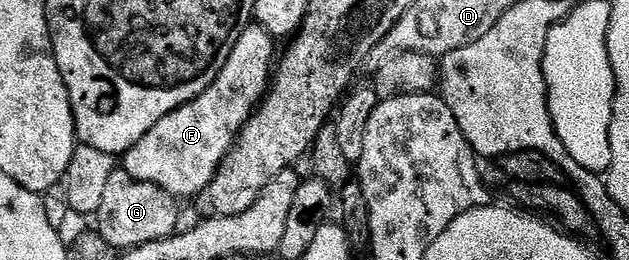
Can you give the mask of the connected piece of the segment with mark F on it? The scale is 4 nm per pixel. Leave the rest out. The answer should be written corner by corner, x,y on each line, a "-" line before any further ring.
251,23
244,31
244,35
236,39
236,47
232,47
232,55
228,55
228,63
224,63
220,75
216,75
212,84
187,105
182,105
176,111
164,115
164,119
160,119
160,123
156,123
156,127
152,127
152,131
144,135
144,139
137,141
126,152
124,155
126,173
132,175
132,179
140,179
144,183
160,186
164,191
171,193
175,199
197,198
198,193
204,191
208,183
212,183
220,163
228,156
230,148
238,140
239,133
245,128
247,121
263,100
271,84
272,68
276,63
274,45
276,45
275,38
271,37
268,31
264,31
264,27

